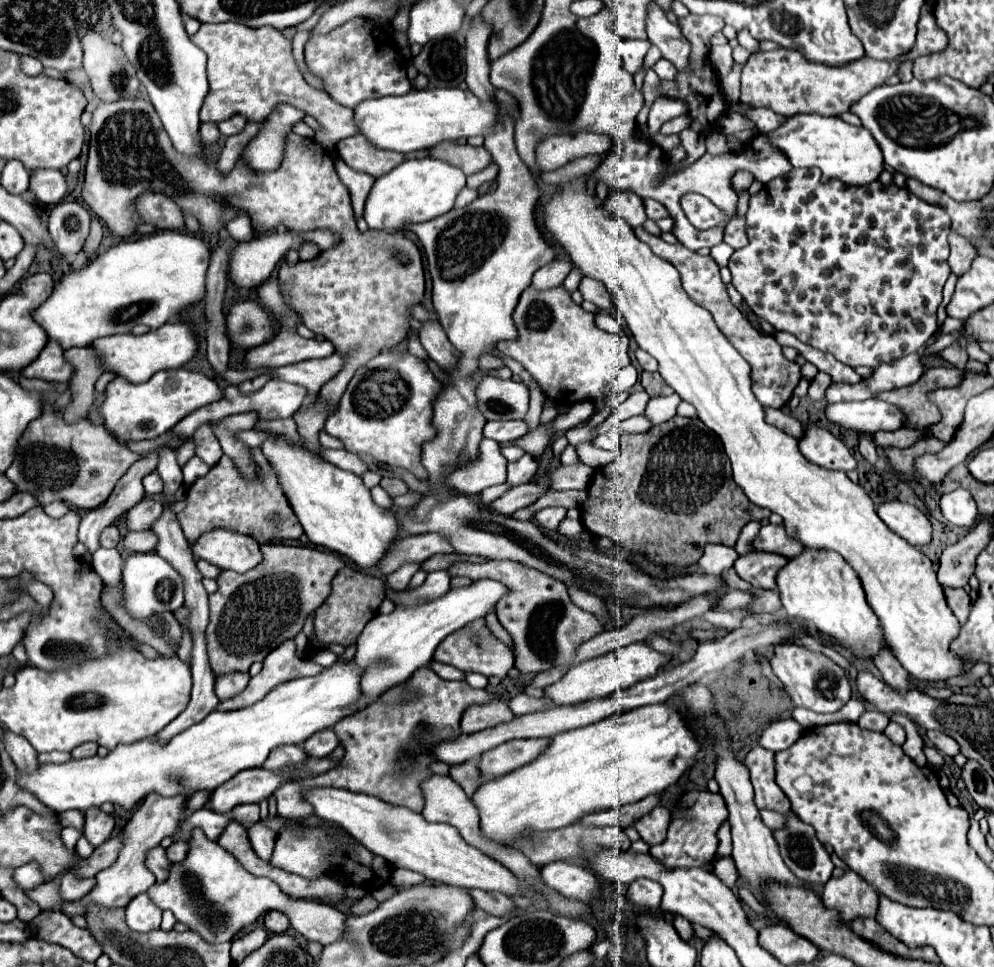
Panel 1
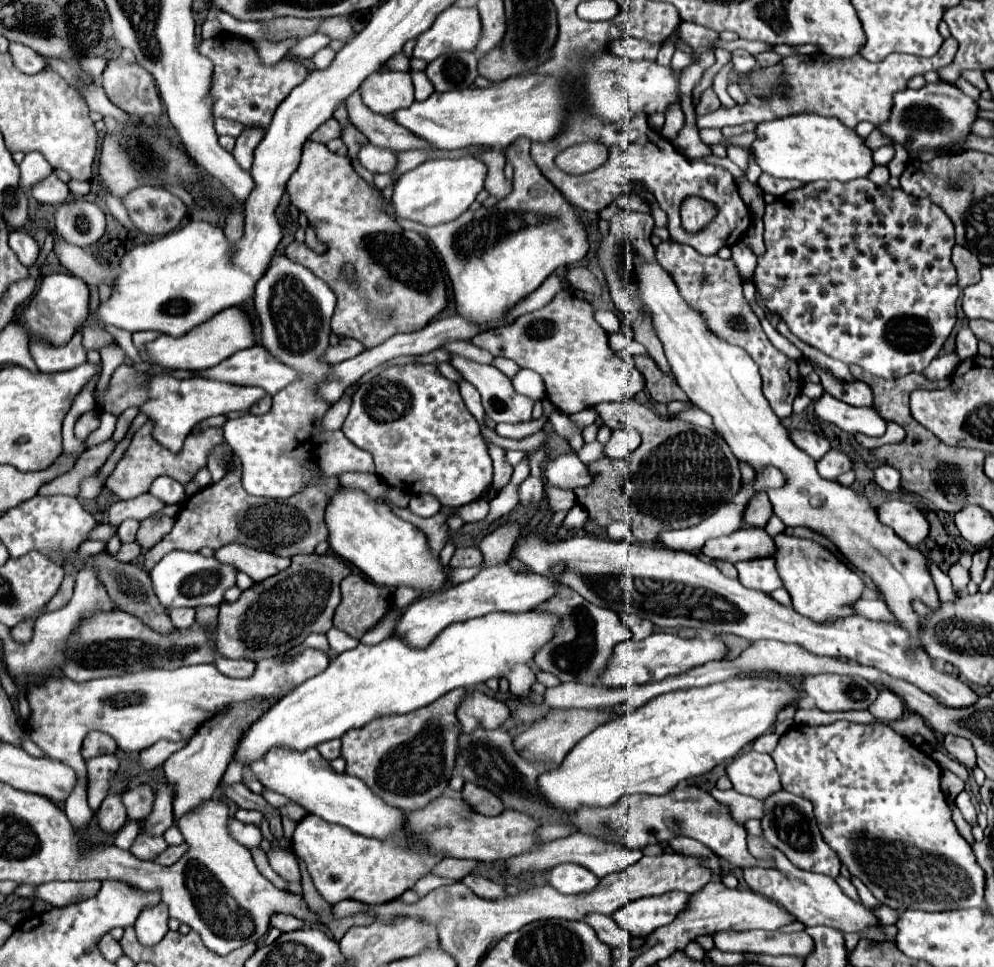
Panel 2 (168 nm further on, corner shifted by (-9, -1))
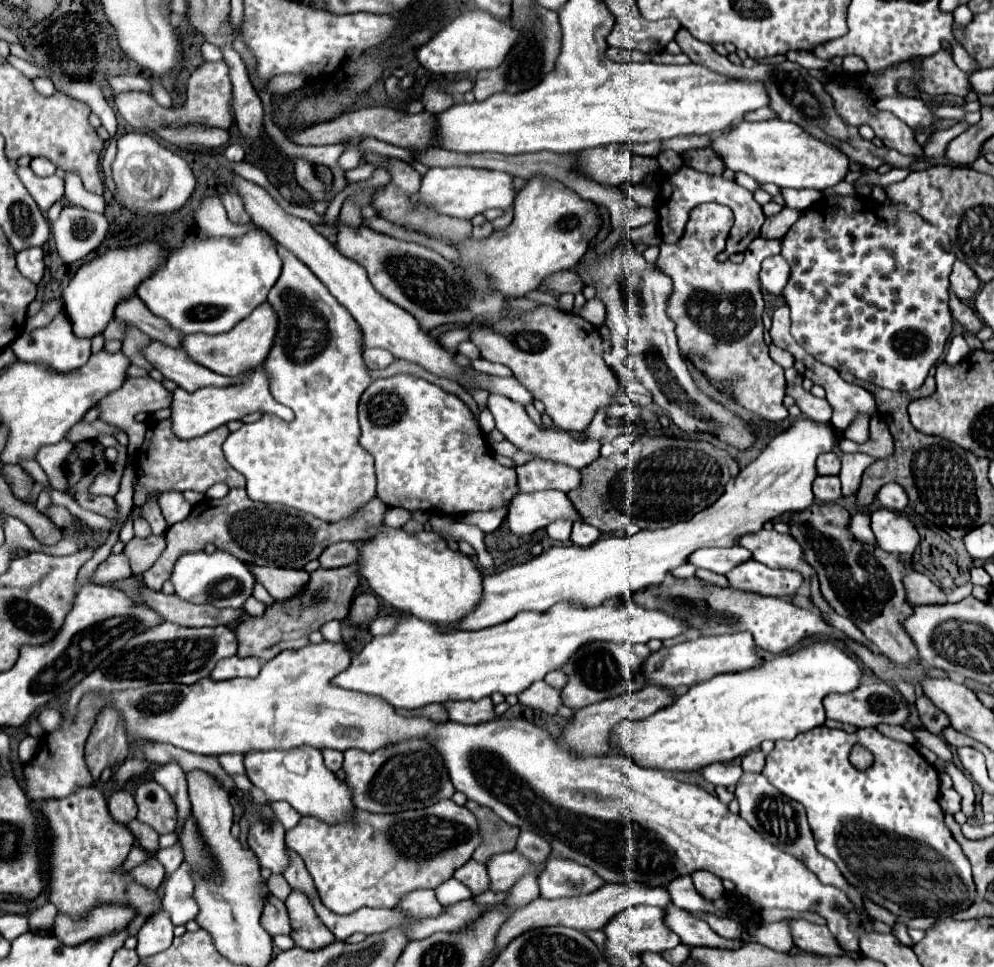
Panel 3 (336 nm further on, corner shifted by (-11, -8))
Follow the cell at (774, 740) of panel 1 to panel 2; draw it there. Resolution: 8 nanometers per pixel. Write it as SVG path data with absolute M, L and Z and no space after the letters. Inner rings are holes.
M765 733L765 735L761 735L759 739L753 741L753 749L757 753L771 753L777 747L777 741L779 741L777 733Z

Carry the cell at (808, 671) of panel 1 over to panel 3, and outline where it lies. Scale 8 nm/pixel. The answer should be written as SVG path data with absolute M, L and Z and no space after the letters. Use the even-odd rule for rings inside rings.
M875 682L875 686L867 686L861 684L859 688L855 688L855 692L845 692L845 694L831 694L823 698L823 706L827 708L827 718L831 720L839 720L839 722L847 722L847 724L855 724L857 728L867 728L867 726L875 726L879 722L887 722L887 724L905 724L909 718L909 708L903 702L903 698L899 696L899 692L887 684L887 682Z

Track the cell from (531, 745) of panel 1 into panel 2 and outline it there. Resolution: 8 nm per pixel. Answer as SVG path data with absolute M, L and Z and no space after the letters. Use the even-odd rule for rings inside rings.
M553 709L547 713L545 719L533 723L529 729L519 733L515 737L515 747L523 757L529 757L531 761L537 759L551 759L555 763L561 763L565 755L593 729L597 729L601 723L609 721L611 713L605 713L603 709Z

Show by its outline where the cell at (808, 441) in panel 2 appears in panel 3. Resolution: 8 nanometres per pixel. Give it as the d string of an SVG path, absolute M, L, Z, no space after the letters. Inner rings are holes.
M823 452L823 456L819 456L817 460L817 472L823 474L839 474L841 468L841 460L837 458L835 452Z

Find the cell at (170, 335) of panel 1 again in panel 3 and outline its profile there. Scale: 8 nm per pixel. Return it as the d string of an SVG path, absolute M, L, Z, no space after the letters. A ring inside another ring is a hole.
M265 302L259 308L255 308L247 318L243 318L239 324L235 324L235 328L231 328L229 332L215 334L215 336L207 336L207 334L183 336L181 350L185 350L193 362L197 362L217 374L237 376L249 368L257 368L263 364L263 360L267 358L267 354L271 350L275 330L277 330L277 314Z

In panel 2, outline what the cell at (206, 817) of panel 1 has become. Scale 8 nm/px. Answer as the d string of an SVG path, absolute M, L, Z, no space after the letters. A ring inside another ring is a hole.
M229 819L229 829L231 829L233 837L237 837L237 841L241 841L247 849L255 849L263 841L263 833L261 833L259 825L245 825L237 819Z

